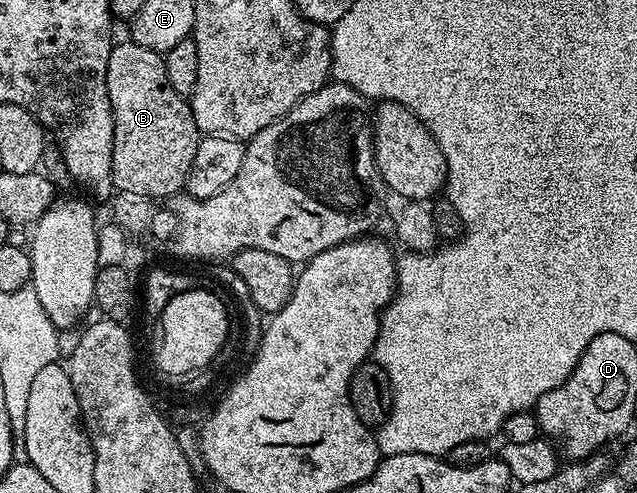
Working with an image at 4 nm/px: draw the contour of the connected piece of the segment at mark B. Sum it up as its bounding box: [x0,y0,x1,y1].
[107,41,201,201]

